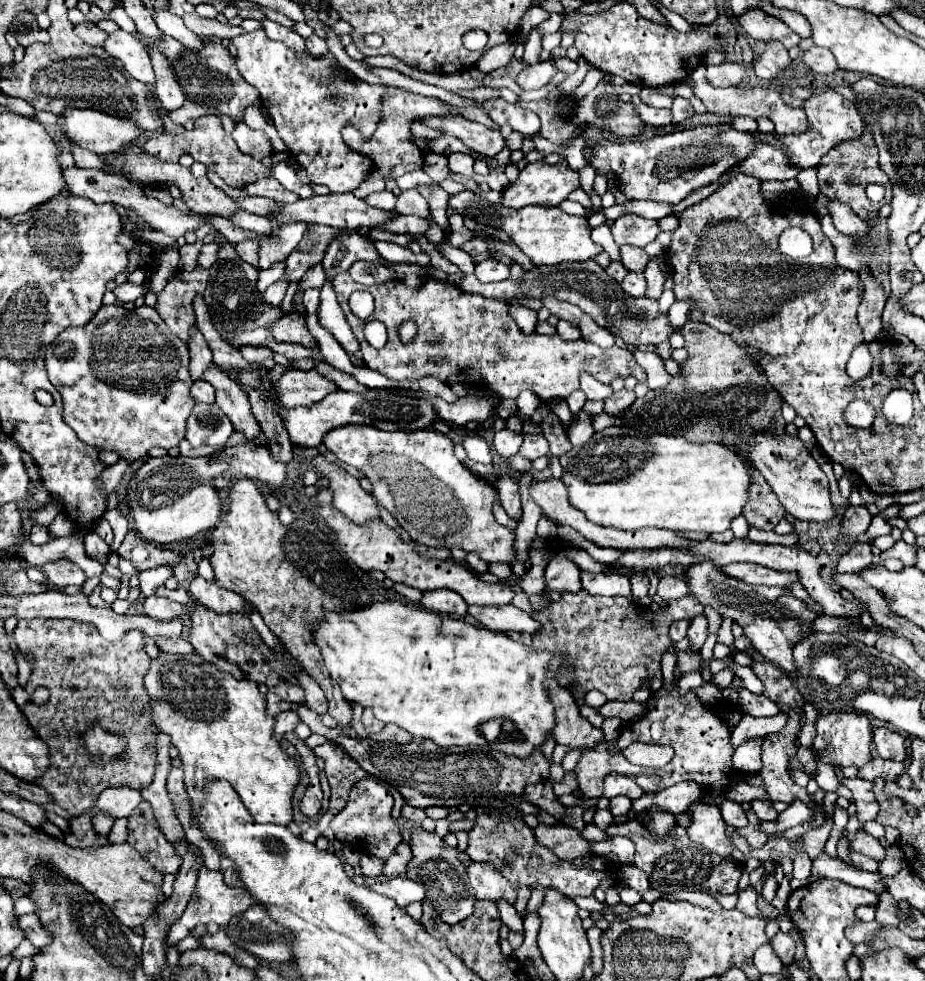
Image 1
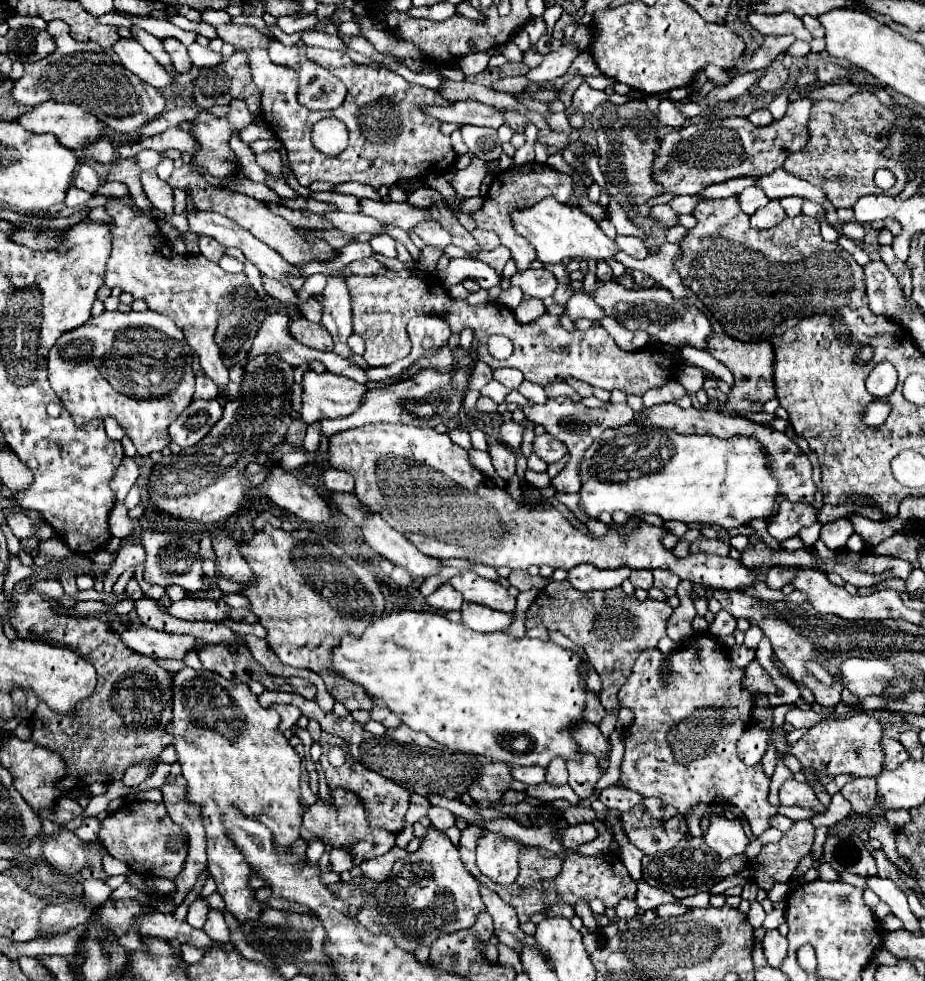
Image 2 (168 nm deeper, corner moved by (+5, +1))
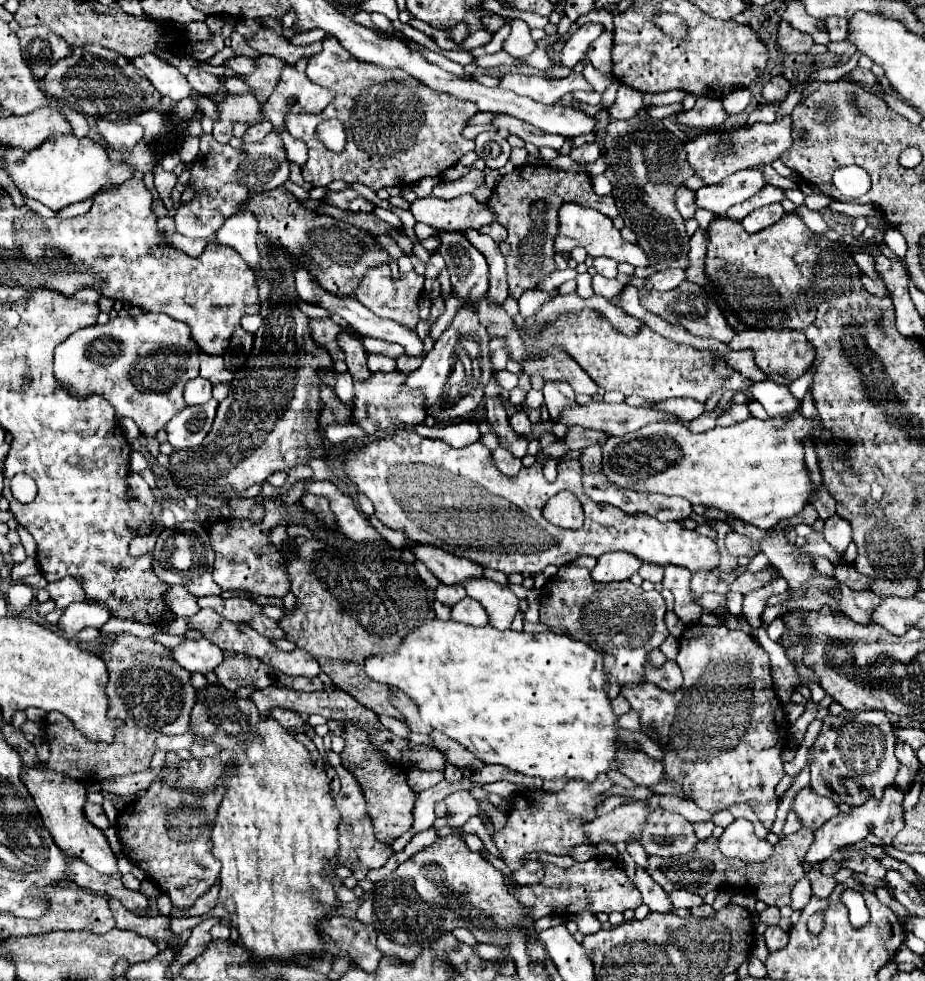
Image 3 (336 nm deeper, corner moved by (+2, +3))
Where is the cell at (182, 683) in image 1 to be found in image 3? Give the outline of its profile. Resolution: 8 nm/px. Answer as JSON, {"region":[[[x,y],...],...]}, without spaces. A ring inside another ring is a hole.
{"region":[[[207,683],[197,689],[189,731],[195,739],[203,739],[205,743],[211,741],[225,753],[225,771],[229,777],[223,785],[225,795],[211,829],[211,853],[223,865],[219,873],[221,893],[217,903],[219,907],[201,916],[172,918],[171,931],[180,935],[185,929],[192,930],[210,917],[229,917],[237,925],[243,947],[251,951],[255,963],[265,959],[309,961],[311,955],[325,953],[325,943],[319,939],[315,923],[317,919],[327,917],[329,909],[337,905],[337,899],[333,885],[321,875],[321,869],[327,869],[323,863],[325,859],[335,861],[335,853],[339,849],[339,811],[333,805],[325,773],[315,769],[307,749],[273,717],[259,715],[249,697],[241,699],[235,691],[223,689],[219,683]]]}

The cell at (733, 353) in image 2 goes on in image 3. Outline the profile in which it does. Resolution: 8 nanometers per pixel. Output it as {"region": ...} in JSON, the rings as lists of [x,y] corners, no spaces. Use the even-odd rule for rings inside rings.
{"region":[[[765,329],[765,331],[741,331],[737,333],[731,343],[729,349],[733,351],[743,351],[743,349],[751,349],[755,353],[755,363],[757,367],[767,375],[773,377],[775,383],[779,385],[791,385],[795,379],[799,379],[813,363],[815,351],[813,347],[807,343],[803,333],[797,331],[773,331],[773,329]]]}

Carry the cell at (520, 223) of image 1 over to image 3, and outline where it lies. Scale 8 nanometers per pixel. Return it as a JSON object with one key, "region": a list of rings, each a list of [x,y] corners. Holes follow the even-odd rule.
{"region":[[[569,203],[569,205],[561,205],[559,209],[559,231],[555,235],[555,251],[563,255],[565,261],[571,259],[571,251],[575,247],[585,247],[587,253],[591,257],[609,257],[609,259],[615,259],[617,263],[625,261],[625,263],[631,263],[635,267],[647,267],[649,261],[647,261],[647,255],[643,253],[643,249],[639,245],[633,245],[633,243],[627,243],[619,229],[615,229],[613,221],[605,215],[601,215],[599,211],[591,209],[591,207],[581,207],[581,205],[575,205],[575,203]]]}

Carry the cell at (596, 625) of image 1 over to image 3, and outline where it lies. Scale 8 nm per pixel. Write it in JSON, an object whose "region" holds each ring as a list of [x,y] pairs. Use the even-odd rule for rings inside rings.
{"region":[[[561,567],[559,573],[543,585],[539,595],[541,623],[549,625],[553,631],[575,637],[575,641],[591,645],[599,653],[605,653],[607,685],[645,681],[649,651],[669,637],[665,613],[665,599],[659,591],[653,589],[647,593],[631,581],[609,585],[595,583],[589,569],[583,567]]]}

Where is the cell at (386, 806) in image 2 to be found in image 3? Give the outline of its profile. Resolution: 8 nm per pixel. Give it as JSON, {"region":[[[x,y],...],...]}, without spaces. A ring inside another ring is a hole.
{"region":[[[343,723],[345,729],[345,747],[341,751],[341,761],[343,767],[359,781],[367,807],[369,807],[369,815],[373,821],[373,829],[375,829],[375,837],[385,843],[391,845],[397,837],[401,837],[403,833],[407,833],[411,829],[413,823],[413,803],[415,803],[415,793],[411,791],[411,787],[407,785],[407,773],[395,767],[389,767],[369,745],[367,741],[367,733],[363,729],[359,729],[357,725],[351,723]]]}

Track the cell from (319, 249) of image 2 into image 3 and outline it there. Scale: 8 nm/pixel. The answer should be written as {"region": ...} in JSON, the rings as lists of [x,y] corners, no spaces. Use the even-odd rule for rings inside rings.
{"region":[[[283,187],[267,193],[257,193],[251,197],[251,201],[241,205],[239,213],[243,209],[251,209],[251,213],[255,213],[259,233],[267,241],[287,249],[289,253],[295,253],[295,257],[303,261],[305,269],[321,283],[321,287],[335,295],[351,295],[367,269],[389,261],[389,255],[381,251],[373,239],[369,239],[367,231],[301,207],[297,199]]]}

